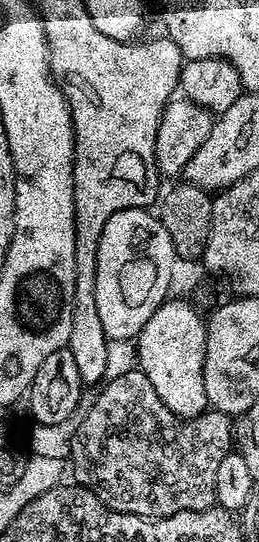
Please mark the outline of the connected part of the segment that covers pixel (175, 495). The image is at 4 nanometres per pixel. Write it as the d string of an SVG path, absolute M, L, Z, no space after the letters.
M138 367L113 377L98 390L99 398L92 403L91 410L78 418L79 426L74 426L69 458L69 464L75 468L74 480L90 489L113 511L138 517L168 517L181 511L212 508L216 504L217 467L233 449L232 418L214 411L186 419L177 416L161 403L161 395L153 391L153 383L149 383Z

